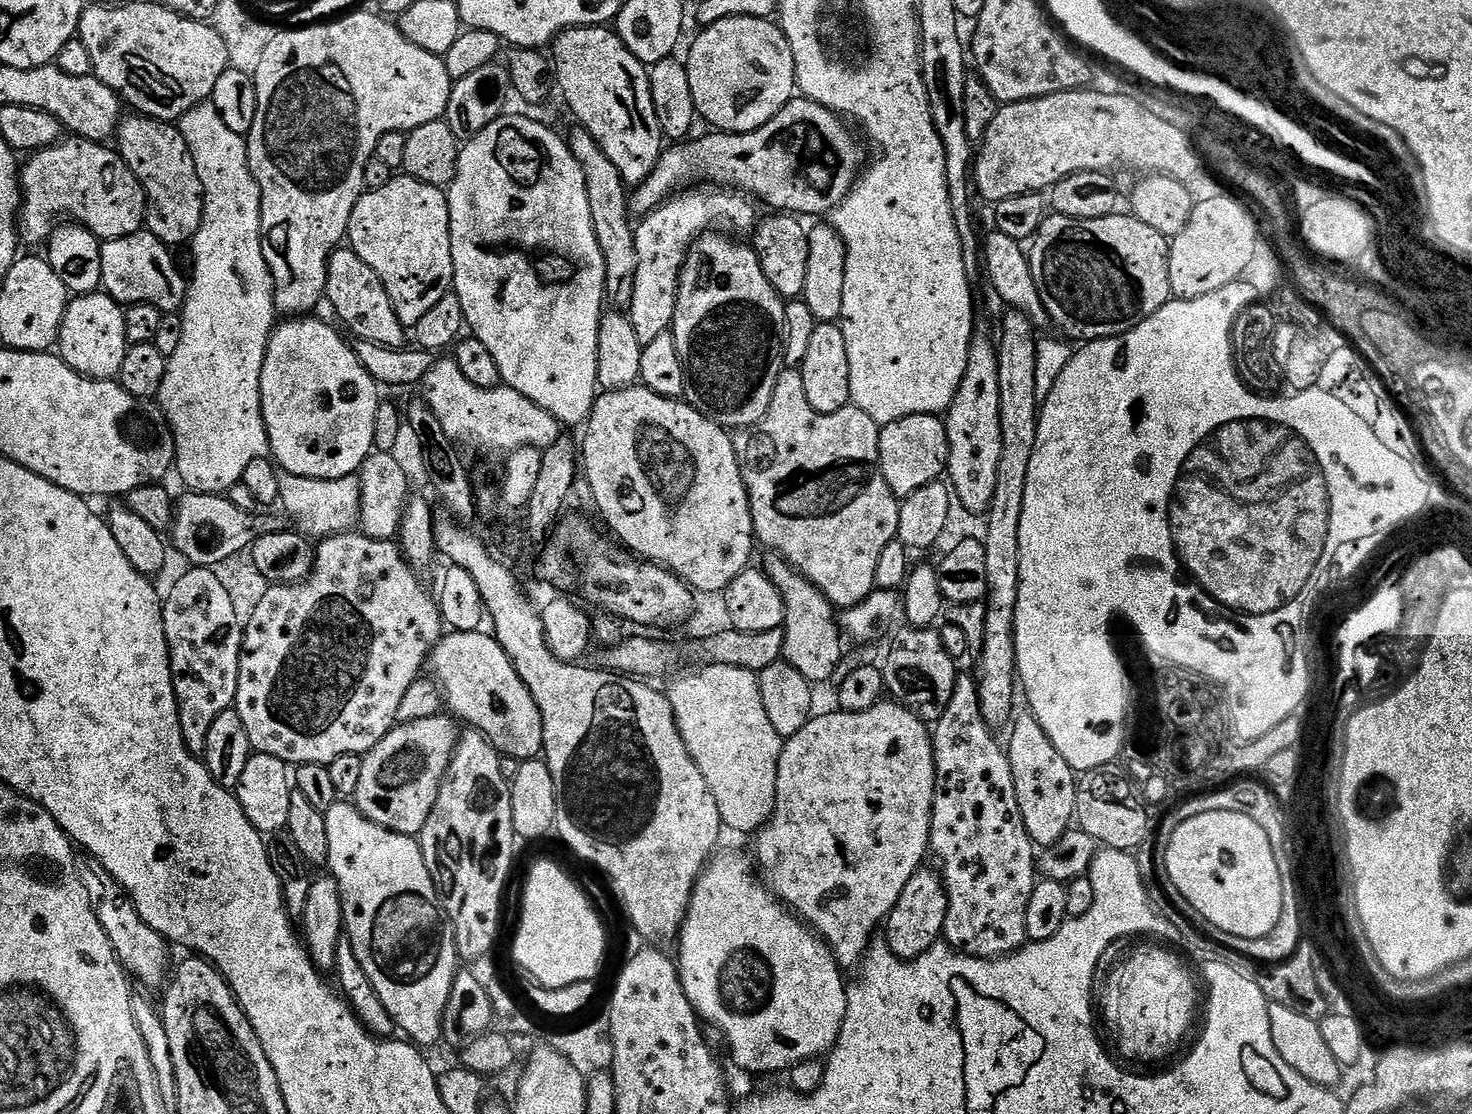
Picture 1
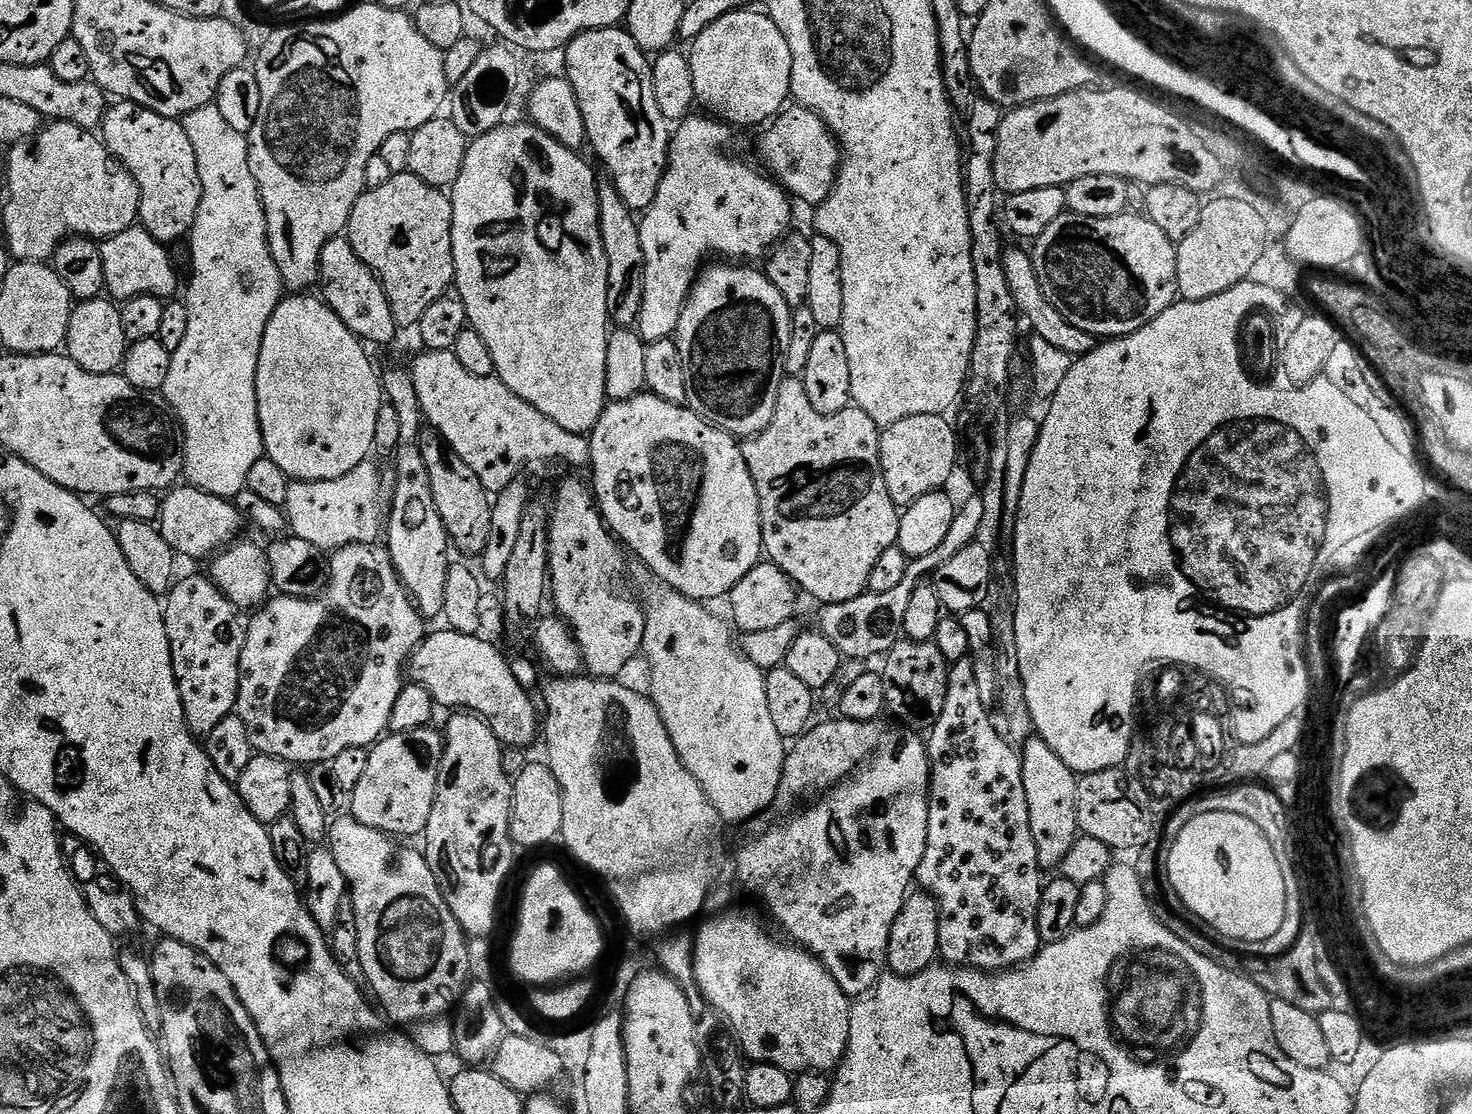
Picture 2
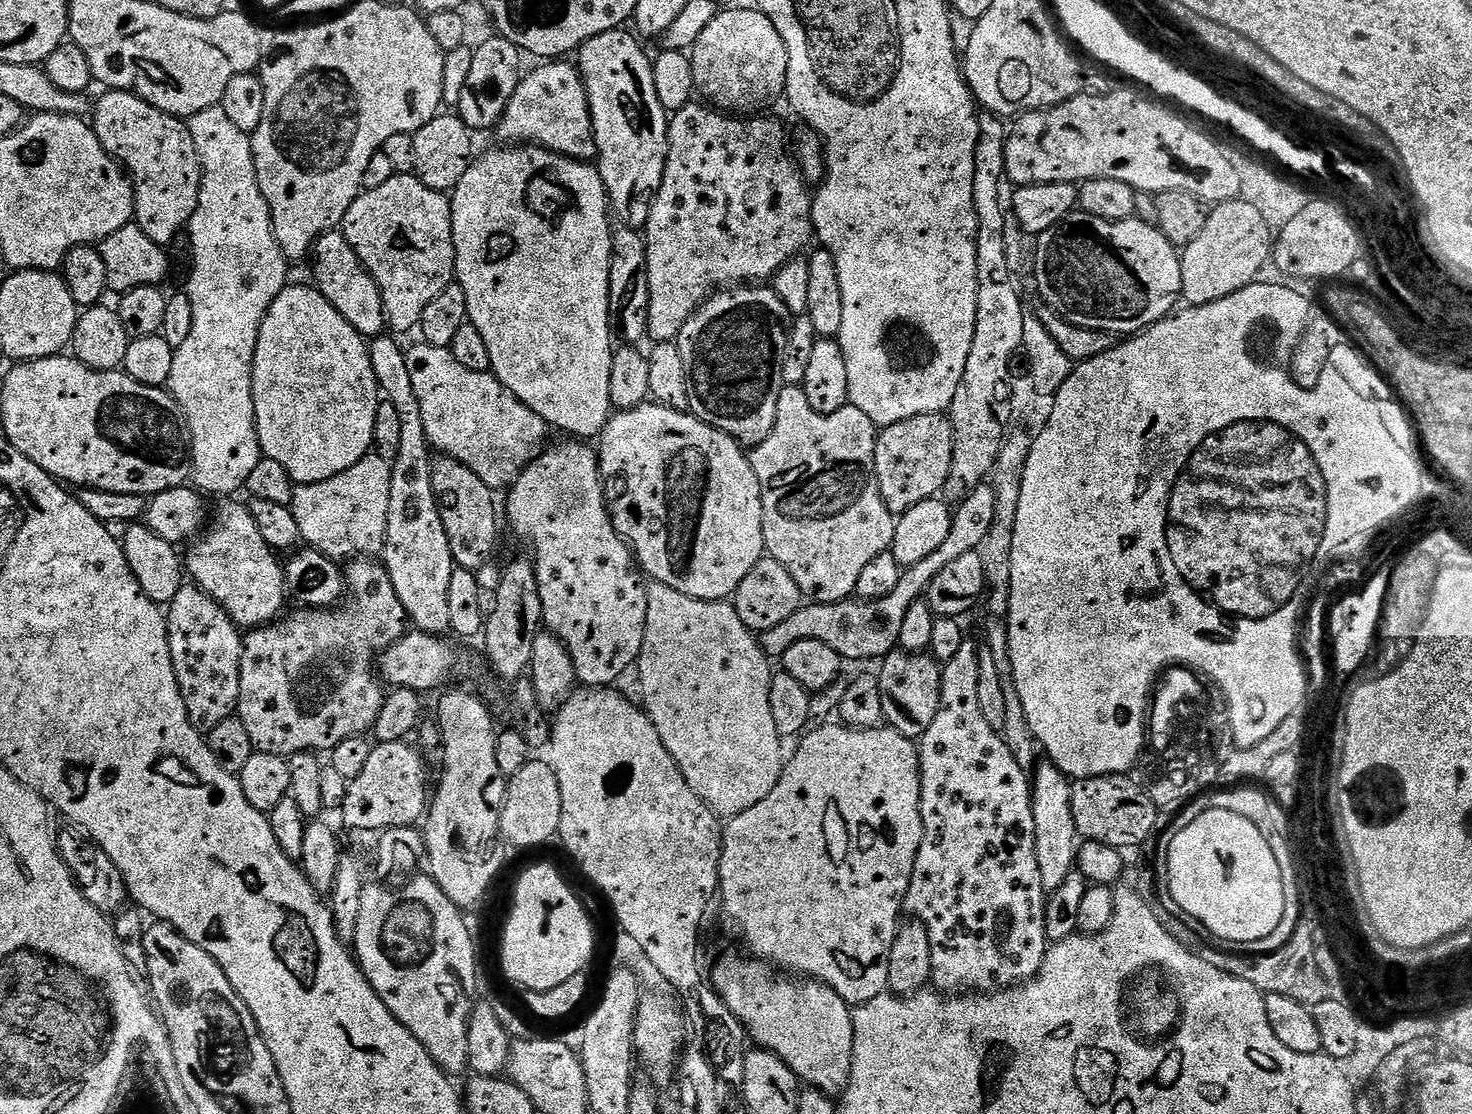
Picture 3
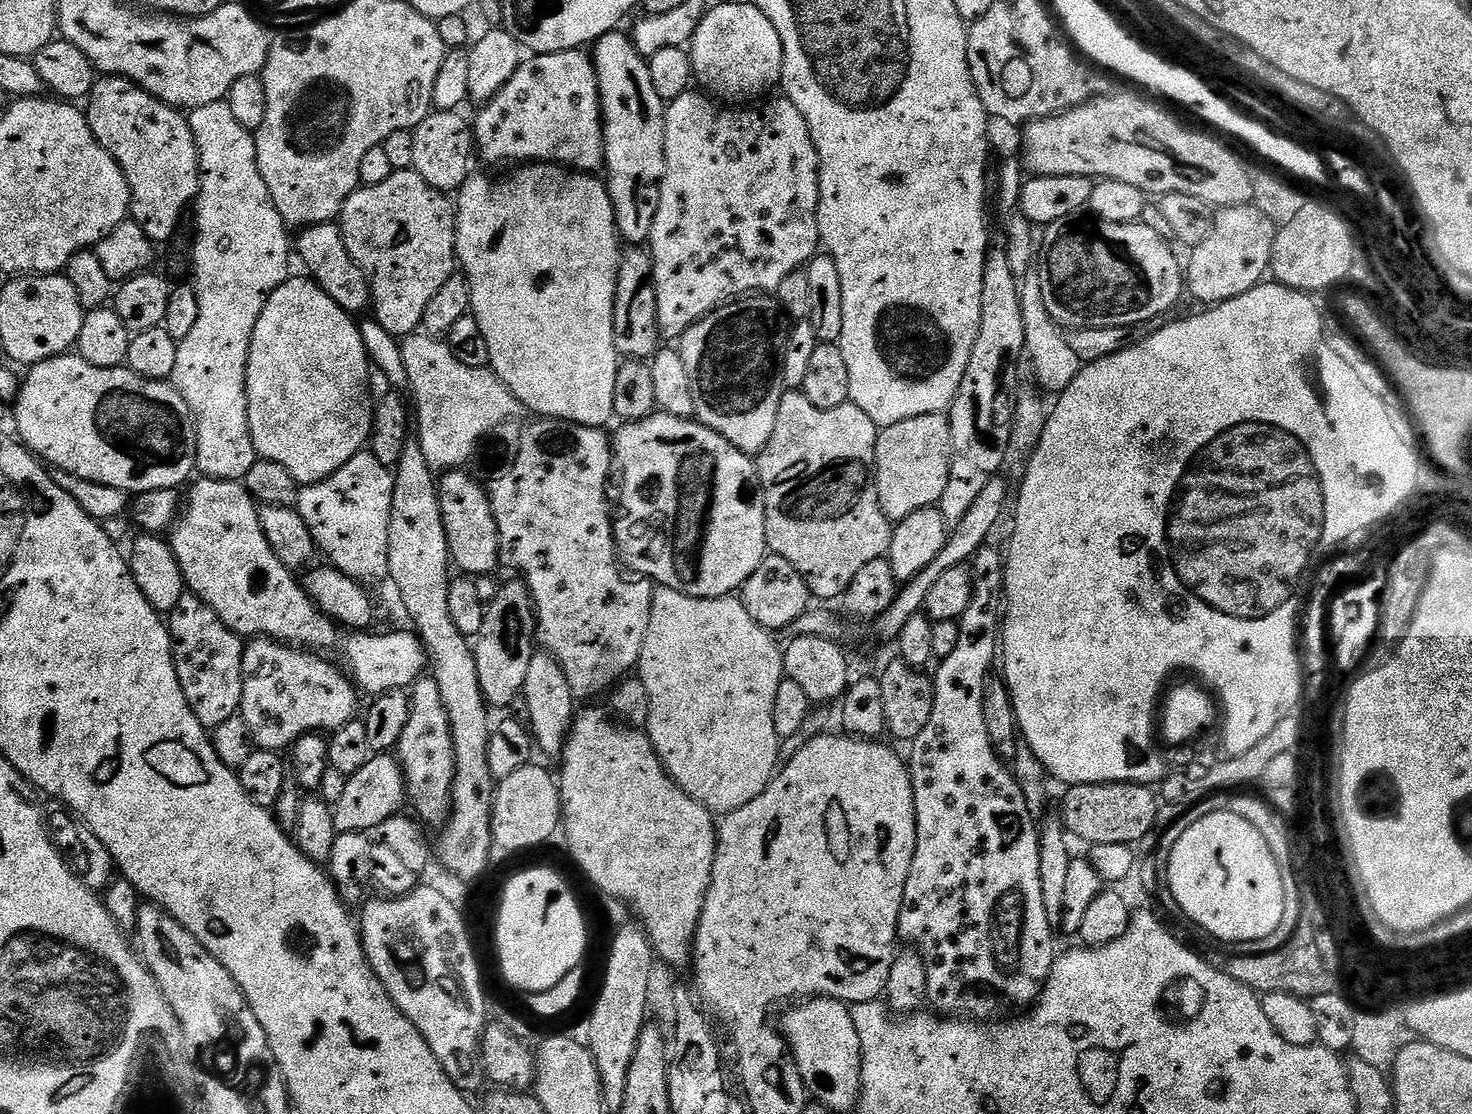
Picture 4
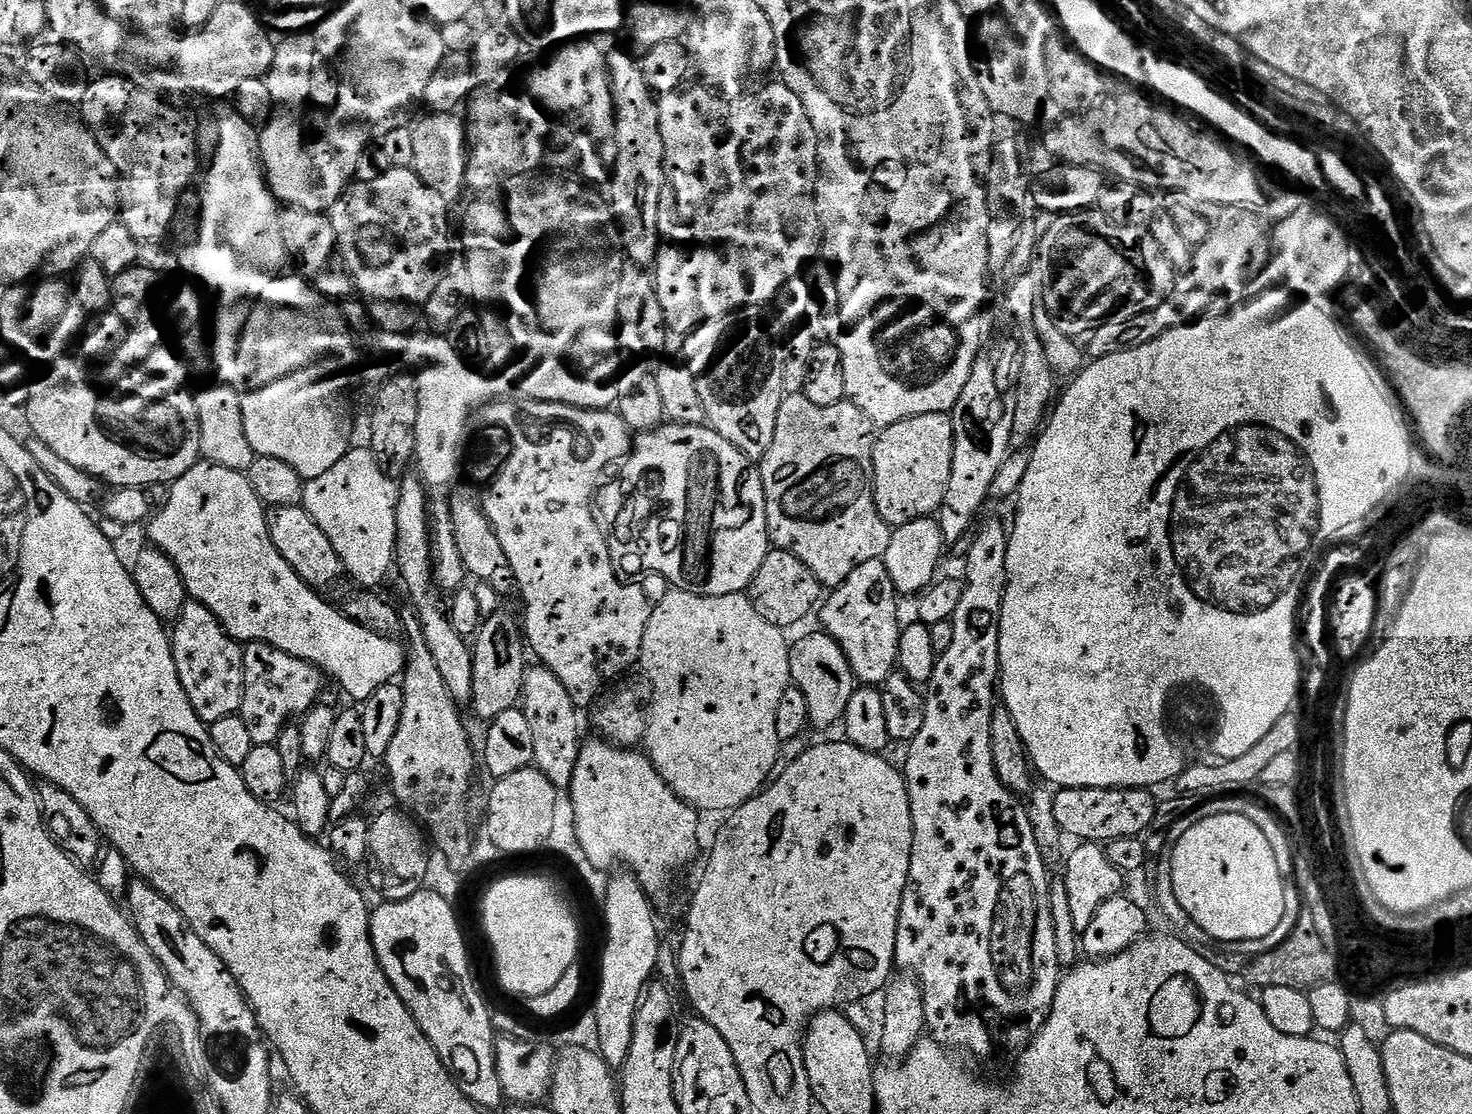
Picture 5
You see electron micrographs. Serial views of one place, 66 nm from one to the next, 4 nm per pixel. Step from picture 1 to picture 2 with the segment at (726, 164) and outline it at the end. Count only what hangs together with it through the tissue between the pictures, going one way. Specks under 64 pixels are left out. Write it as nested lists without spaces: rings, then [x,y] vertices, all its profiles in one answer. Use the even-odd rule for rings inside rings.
[[[799,106],[790,108],[781,111],[764,128],[769,127],[760,140],[759,163],[767,169],[772,179],[788,193],[789,197],[815,206],[822,203],[836,185],[836,174],[840,170],[842,155],[840,145],[836,143],[832,131],[818,114]]]

